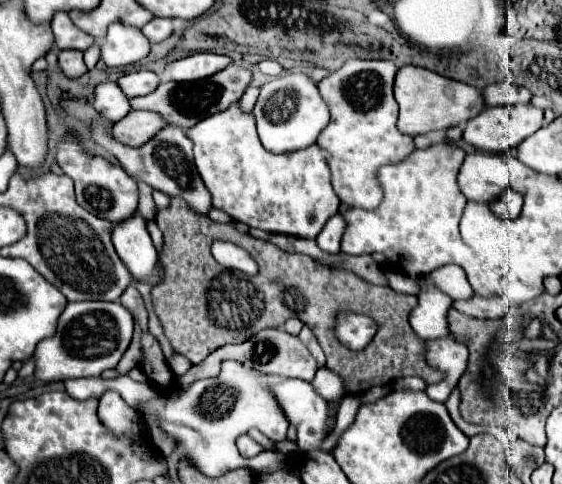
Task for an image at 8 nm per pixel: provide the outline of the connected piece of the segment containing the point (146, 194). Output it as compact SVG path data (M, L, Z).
M144 184L144 188L140 188L140 206L138 206L138 212L146 218L146 220L152 220L156 216L156 206L154 206L154 200L152 200L152 188Z

